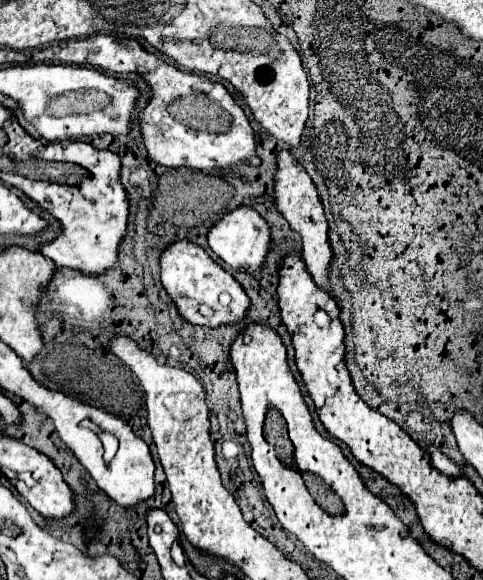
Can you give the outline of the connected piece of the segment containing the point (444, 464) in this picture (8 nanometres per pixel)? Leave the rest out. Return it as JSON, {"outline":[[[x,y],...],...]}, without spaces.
{"outline":[[[429,445],[429,447],[425,447],[425,449],[427,449],[427,453],[431,455],[433,467],[437,467],[441,473],[445,473],[445,475],[449,475],[449,477],[461,477],[461,475],[463,475],[463,473],[461,473],[461,467],[455,465],[441,449],[437,449],[437,447],[433,447],[433,445]]]}

